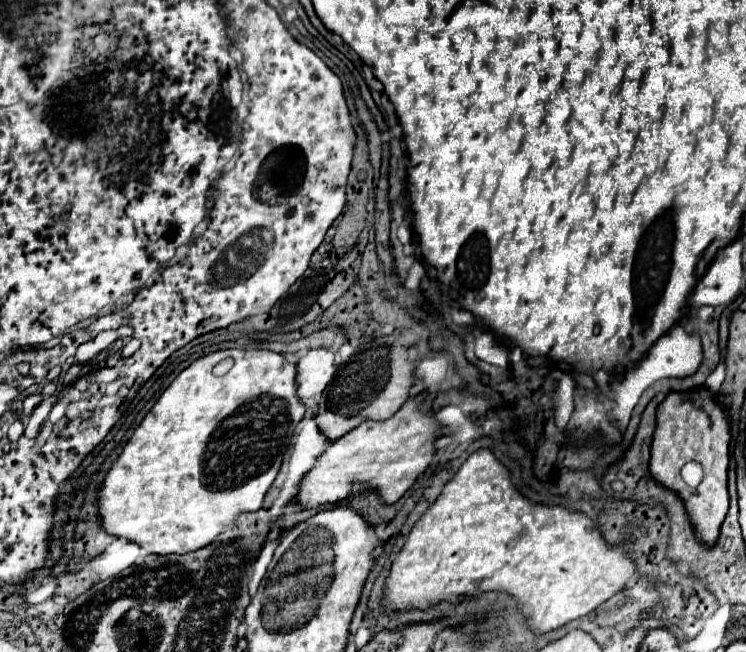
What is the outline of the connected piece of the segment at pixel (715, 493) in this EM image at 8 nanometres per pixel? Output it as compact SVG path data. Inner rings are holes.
M694 390L688 392L688 396L684 396L684 392L670 392L666 396L666 400L658 406L658 426L654 432L654 442L652 442L652 458L650 458L650 476L654 478L654 482L658 482L660 486L672 490L678 494L678 498L682 500L688 520L696 532L696 538L712 548L720 536L720 524L726 518L728 512L728 488L726 488L726 472L728 472L728 444L730 444L730 420L726 416L726 412L720 408L720 404L714 402L714 396L708 394L706 390ZM696 460L702 464L704 470L704 478L696 488L690 488L682 478L680 478L680 470L686 462Z

